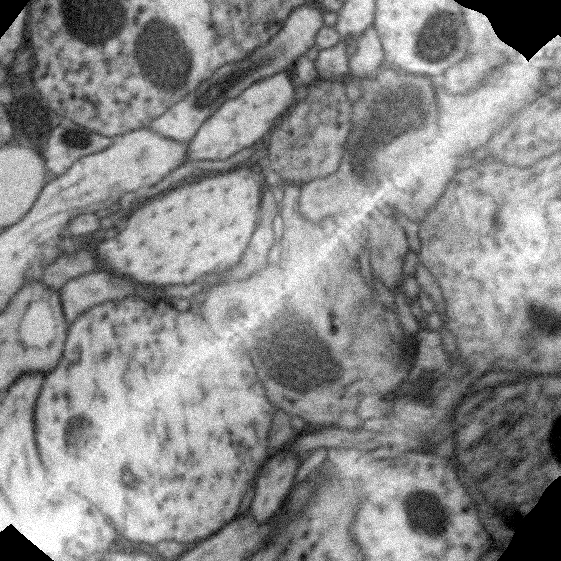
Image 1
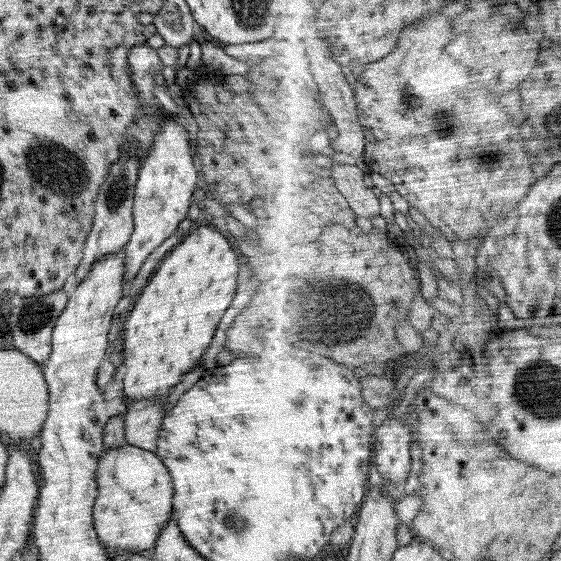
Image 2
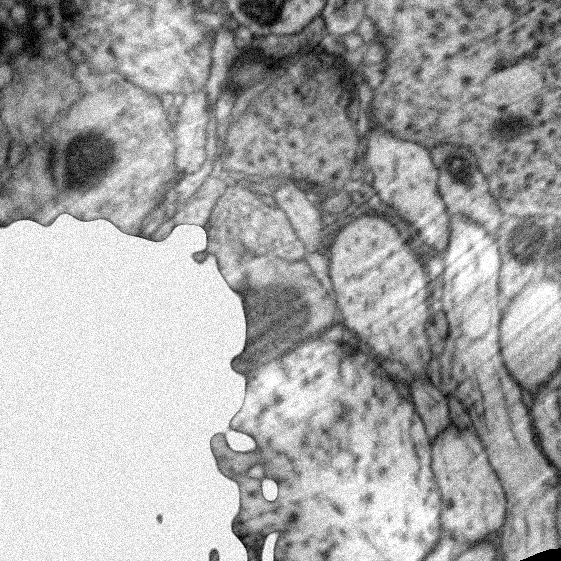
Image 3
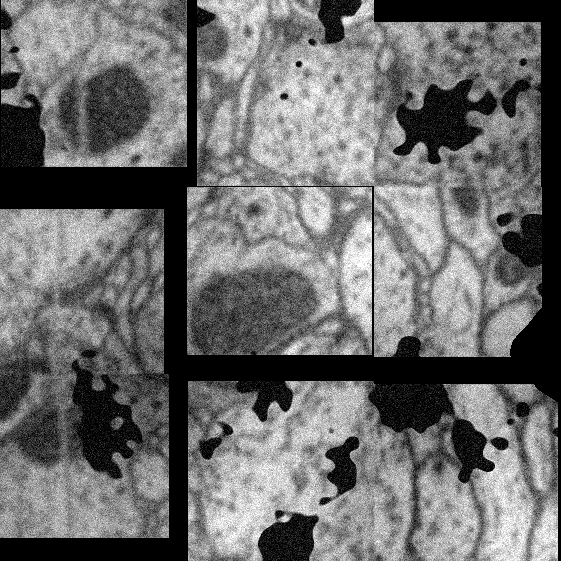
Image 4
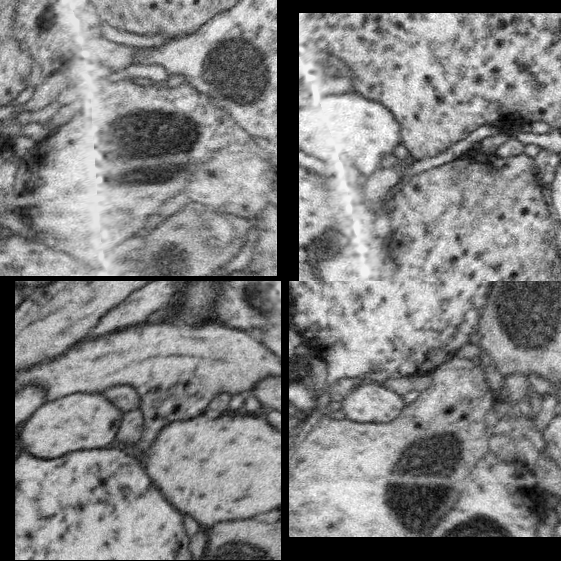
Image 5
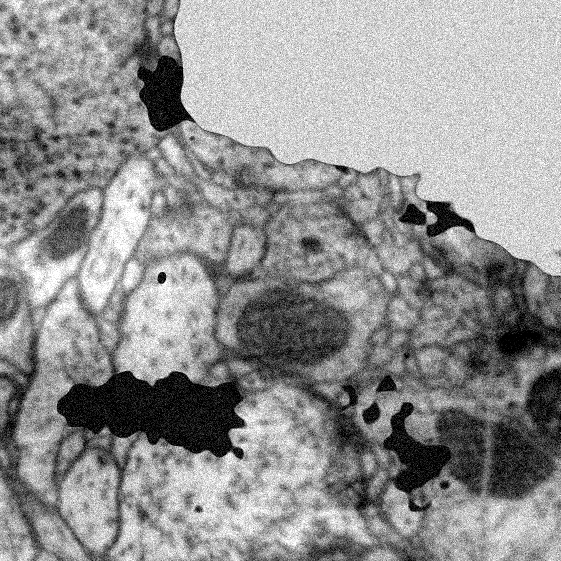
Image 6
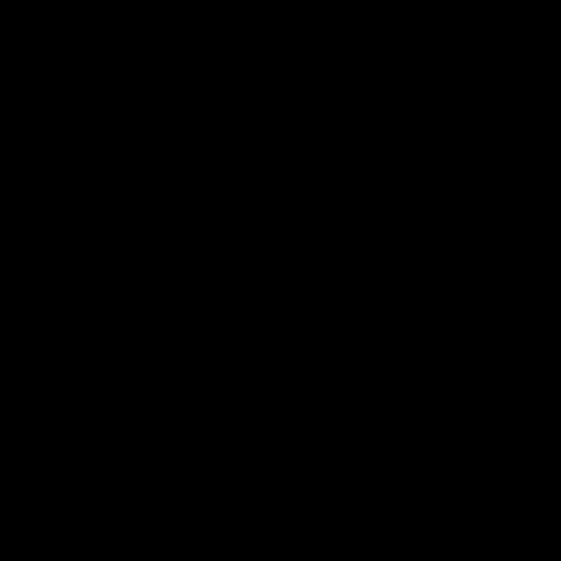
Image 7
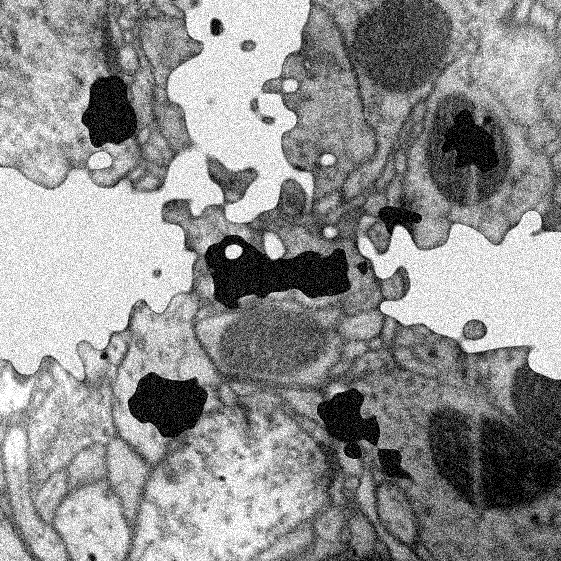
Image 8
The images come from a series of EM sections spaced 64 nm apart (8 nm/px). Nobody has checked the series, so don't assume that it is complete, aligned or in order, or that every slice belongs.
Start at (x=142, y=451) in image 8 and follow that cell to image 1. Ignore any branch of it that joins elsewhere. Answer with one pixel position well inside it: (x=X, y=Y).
(x=192, y=229)

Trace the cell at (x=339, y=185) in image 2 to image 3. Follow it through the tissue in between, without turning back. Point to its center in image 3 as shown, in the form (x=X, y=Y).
(x=192, y=217)

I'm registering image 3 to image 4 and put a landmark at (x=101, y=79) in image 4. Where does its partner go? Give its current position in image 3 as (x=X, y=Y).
(x=78, y=135)

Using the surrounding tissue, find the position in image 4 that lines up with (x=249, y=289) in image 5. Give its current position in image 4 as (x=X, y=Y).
(x=521, y=287)

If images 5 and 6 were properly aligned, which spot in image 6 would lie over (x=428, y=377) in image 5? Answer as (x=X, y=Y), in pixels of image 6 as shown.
(x=374, y=441)

